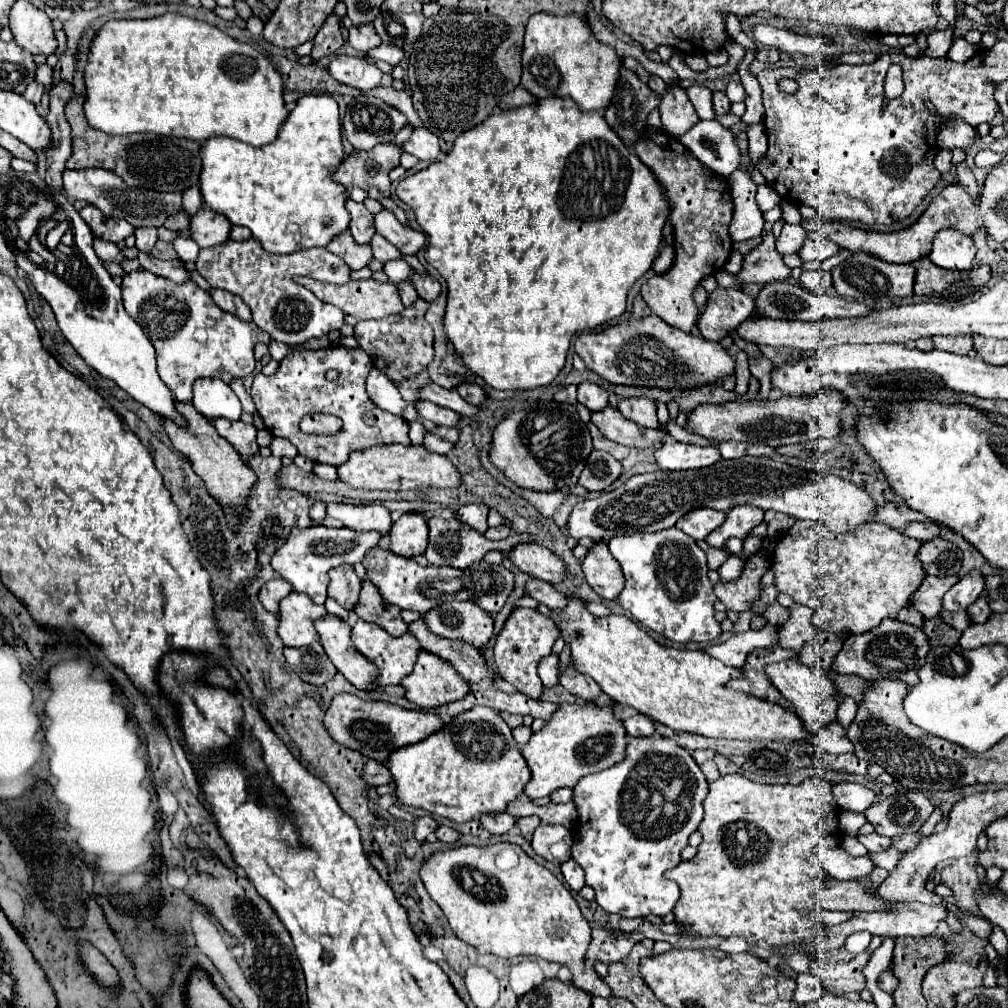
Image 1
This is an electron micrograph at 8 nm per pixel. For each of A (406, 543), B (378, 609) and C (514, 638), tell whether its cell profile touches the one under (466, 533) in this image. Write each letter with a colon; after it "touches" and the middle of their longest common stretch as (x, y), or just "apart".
A: touches (428, 537)
B: apart
C: apart

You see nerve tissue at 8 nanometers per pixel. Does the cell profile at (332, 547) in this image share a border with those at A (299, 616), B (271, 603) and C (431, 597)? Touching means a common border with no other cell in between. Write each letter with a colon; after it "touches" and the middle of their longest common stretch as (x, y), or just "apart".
A: touches (308, 596)
B: touches (287, 581)
C: touches (368, 551)

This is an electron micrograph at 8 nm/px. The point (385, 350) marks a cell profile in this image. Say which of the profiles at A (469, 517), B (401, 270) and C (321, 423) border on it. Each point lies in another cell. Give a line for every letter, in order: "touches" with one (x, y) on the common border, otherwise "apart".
A: apart
B: apart
C: apart

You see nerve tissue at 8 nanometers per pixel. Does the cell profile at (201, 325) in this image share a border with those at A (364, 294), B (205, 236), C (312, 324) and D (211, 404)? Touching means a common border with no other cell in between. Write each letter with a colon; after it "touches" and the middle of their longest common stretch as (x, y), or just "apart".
A: apart
B: apart
C: touches (261, 328)
D: touches (206, 378)

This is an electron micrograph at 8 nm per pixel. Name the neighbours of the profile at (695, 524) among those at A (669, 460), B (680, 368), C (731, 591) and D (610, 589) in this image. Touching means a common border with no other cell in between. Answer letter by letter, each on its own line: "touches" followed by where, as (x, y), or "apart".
A: apart
B: apart
C: apart
D: apart

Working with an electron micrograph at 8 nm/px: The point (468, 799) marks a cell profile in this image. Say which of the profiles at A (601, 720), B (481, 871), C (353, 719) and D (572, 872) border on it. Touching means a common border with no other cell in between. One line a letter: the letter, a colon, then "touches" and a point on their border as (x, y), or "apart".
A: touches (527, 767)
B: apart
C: touches (415, 742)
D: apart

